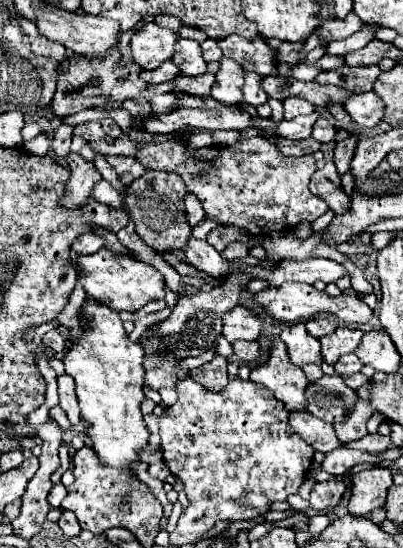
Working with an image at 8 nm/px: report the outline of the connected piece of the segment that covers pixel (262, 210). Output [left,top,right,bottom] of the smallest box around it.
[136,127,328,237]

